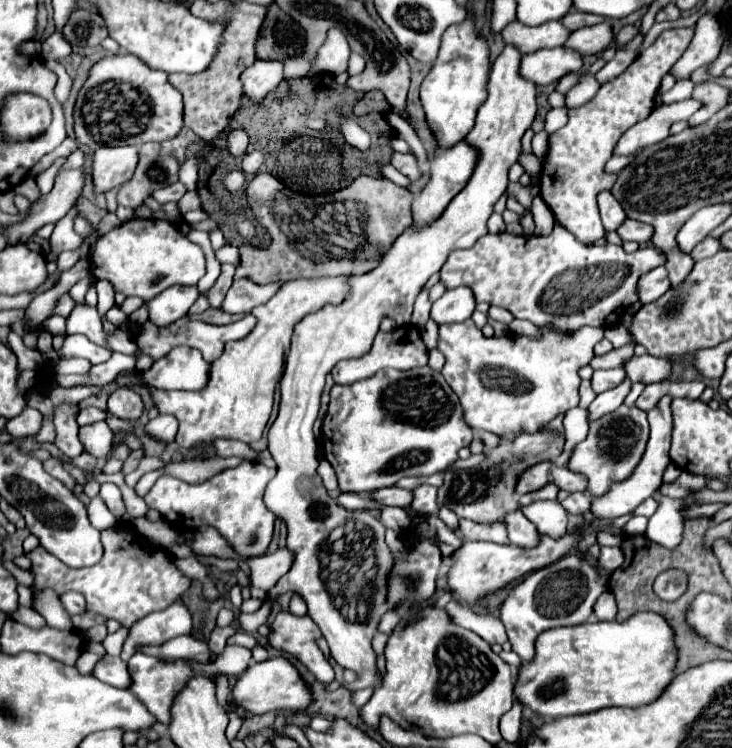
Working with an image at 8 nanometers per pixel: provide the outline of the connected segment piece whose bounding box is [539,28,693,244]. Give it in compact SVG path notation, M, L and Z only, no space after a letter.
M693 28L665 30L655 44L639 54L623 74L605 82L585 106L569 108L569 122L548 137L547 158L539 178L541 198L549 204L557 216L557 222L573 232L579 242L593 244L605 236L597 208L597 194L611 190L617 180L617 174L605 172L605 164L613 156L623 132L653 112L661 78L673 68L673 62L681 58L691 38Z

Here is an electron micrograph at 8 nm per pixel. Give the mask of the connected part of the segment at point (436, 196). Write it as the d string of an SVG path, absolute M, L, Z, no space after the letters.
M461 140L461 142L457 142L457 146L445 148L439 156L435 156L431 160L431 180L413 202L415 224L425 224L429 220L435 220L447 208L449 200L465 188L475 166L477 166L477 150L473 150L473 146L467 144L467 140Z

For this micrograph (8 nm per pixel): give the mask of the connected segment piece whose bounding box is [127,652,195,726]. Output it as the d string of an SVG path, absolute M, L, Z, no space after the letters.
M137 652L129 662L129 674L133 684L129 690L147 706L147 710L157 718L157 722L169 726L171 722L171 706L175 696L187 686L189 678L195 676L195 670L191 670L187 658L177 658L177 660L161 660L155 656L147 656L143 652Z

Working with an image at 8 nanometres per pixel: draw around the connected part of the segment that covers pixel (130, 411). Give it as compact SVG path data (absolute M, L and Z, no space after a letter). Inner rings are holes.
M117 390L109 396L107 400L107 410L105 410L109 416L117 416L117 418L123 418L123 420L139 420L145 412L145 404L141 400L141 396L133 390ZM123 392L127 392L129 396L123 396Z

